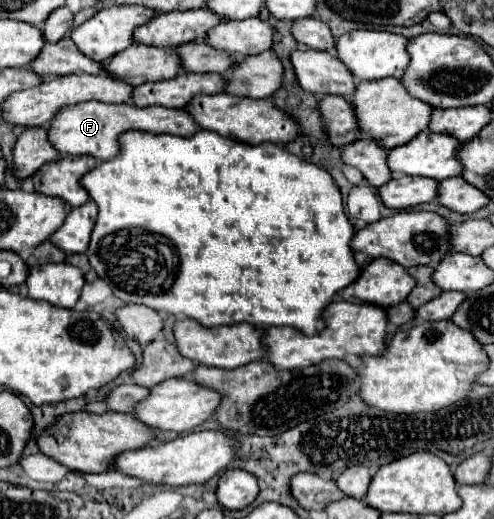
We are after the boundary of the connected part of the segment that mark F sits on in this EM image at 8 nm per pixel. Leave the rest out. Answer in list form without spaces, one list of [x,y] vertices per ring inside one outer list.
[[[82,102],[60,110],[50,124],[50,142],[70,156],[94,156],[96,160],[112,160],[120,152],[120,134],[128,130],[168,132],[178,136],[194,136],[198,124],[186,110],[174,110],[164,106],[134,106],[134,104],[106,104],[106,102]]]

